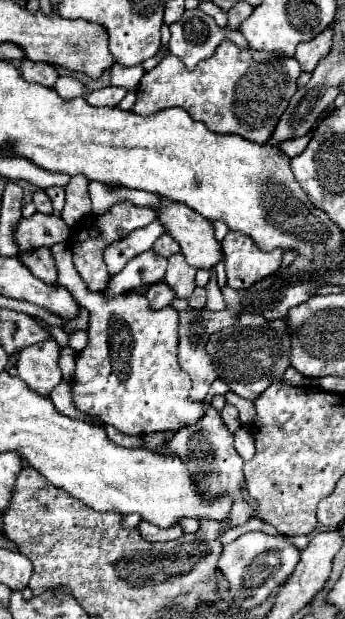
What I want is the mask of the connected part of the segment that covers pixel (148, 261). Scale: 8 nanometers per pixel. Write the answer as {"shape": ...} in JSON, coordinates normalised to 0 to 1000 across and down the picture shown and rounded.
{"shape":[[[446,404],[412,407],[394,417],[383,417],[348,443],[325,446],[301,475],[336,478],[336,475],[354,475],[359,468],[458,456],[475,446],[475,439],[481,439],[481,417],[475,414],[458,414]]]}

